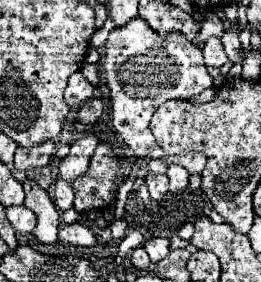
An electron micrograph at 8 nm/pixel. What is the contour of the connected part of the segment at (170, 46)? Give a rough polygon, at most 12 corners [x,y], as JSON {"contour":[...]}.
{"contour":[[135,18],[99,62],[113,126],[133,154],[201,174],[203,152],[169,156],[149,120],[213,86],[201,48]]}

